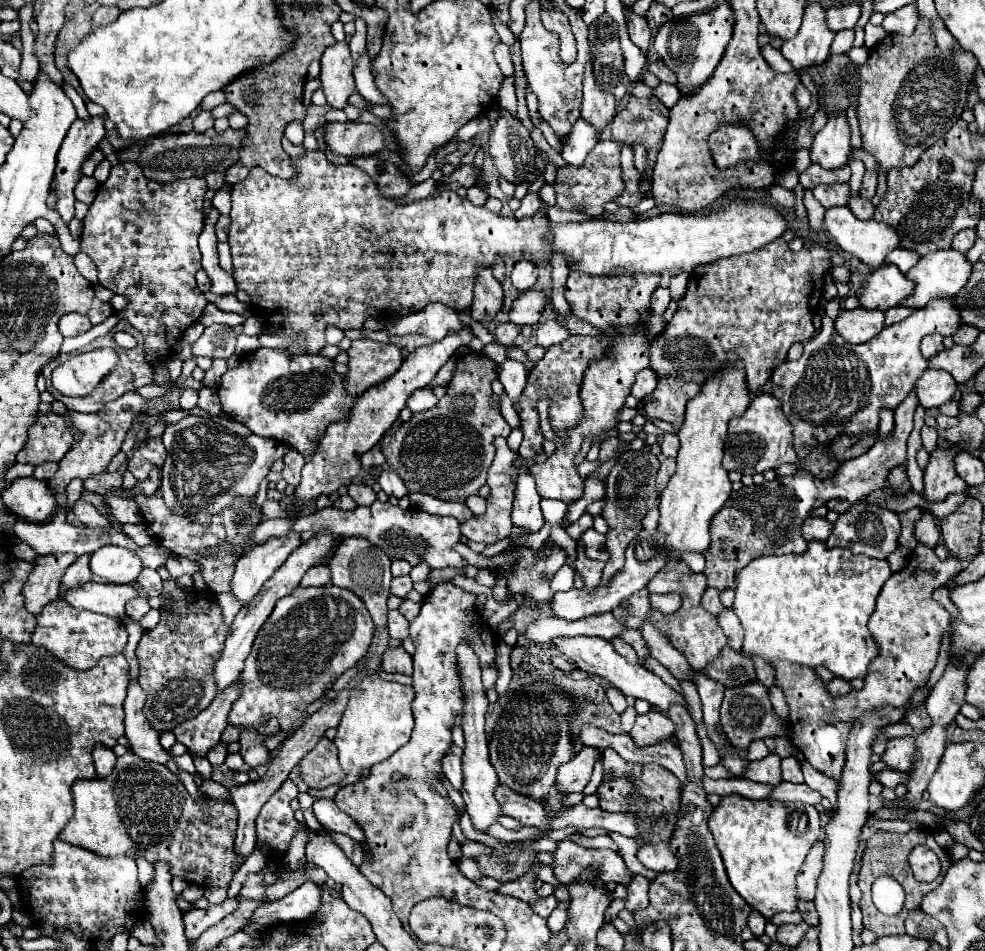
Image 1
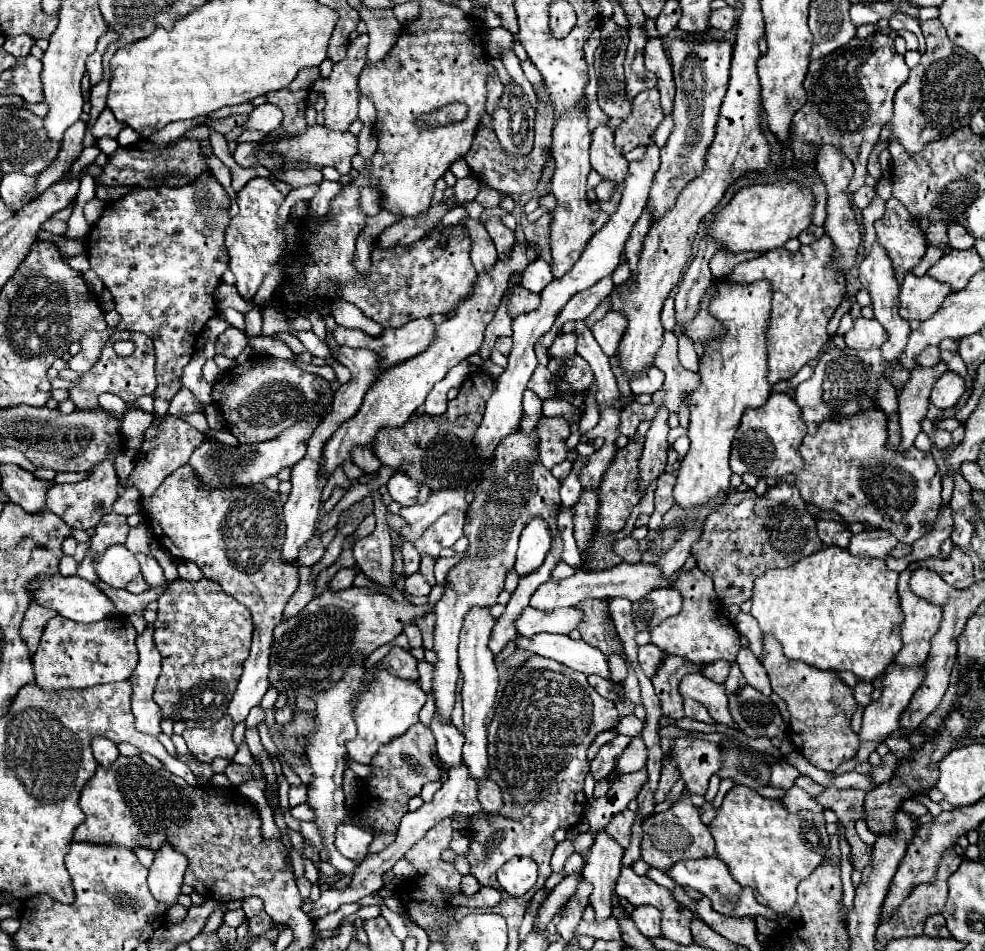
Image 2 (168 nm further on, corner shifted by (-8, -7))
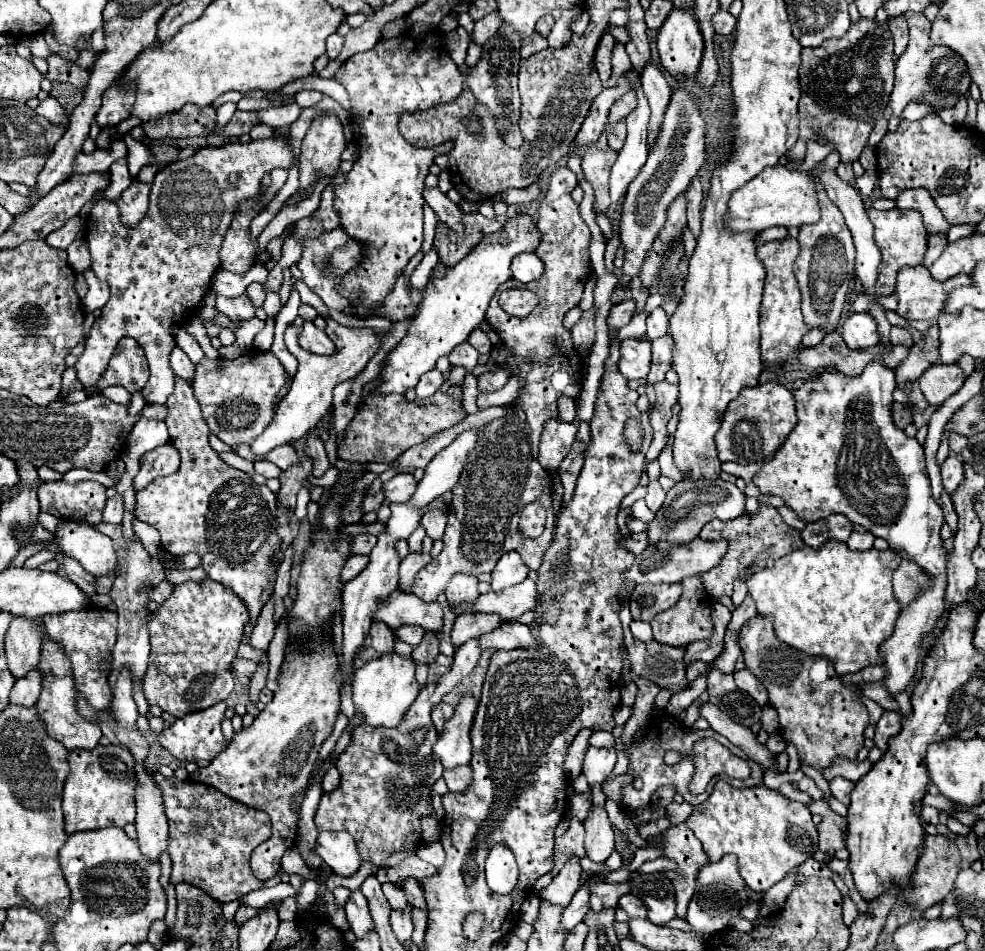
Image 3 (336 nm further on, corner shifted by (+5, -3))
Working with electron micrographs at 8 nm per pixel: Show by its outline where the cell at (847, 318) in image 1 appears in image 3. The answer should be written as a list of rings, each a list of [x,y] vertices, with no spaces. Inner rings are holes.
[[[854,313],[842,325],[842,339],[850,349],[866,349],[878,343],[876,323],[868,313]]]

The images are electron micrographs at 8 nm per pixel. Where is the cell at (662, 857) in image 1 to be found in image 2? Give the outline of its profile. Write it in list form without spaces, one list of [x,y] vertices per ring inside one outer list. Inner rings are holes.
[[[717,857],[679,861],[677,865],[673,865],[669,869],[667,875],[671,879],[675,879],[679,885],[689,885],[689,887],[701,891],[705,897],[709,897],[713,911],[717,911],[725,917],[757,917],[757,915],[763,915],[765,919],[777,919],[777,915],[773,911],[769,911],[761,903],[757,903],[757,899],[749,887],[741,887],[735,883],[735,879],[729,873],[729,867],[723,861],[719,861]]]

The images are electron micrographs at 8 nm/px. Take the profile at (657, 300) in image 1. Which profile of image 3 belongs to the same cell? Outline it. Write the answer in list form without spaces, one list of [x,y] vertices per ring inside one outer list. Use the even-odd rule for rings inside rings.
[[[654,309],[648,319],[648,331],[646,331],[646,337],[652,341],[652,339],[658,339],[660,335],[666,335],[668,331],[668,315],[664,313],[664,309]]]

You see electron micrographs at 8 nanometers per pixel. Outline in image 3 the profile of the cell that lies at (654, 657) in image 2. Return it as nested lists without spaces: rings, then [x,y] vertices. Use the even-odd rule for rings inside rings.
[[[624,599],[621,604],[619,618],[623,628],[624,645],[628,649],[630,659],[630,675],[654,679],[660,687],[672,687],[674,691],[682,691],[686,687],[686,667],[680,663],[684,657],[684,647],[668,647],[656,641],[642,643],[632,637],[630,623],[633,621],[629,602]]]

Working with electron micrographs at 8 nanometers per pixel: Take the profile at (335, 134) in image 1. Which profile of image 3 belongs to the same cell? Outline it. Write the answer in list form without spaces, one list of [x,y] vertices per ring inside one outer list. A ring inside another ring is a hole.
[[[268,137],[260,141],[250,141],[246,145],[228,143],[224,147],[202,147],[196,155],[184,161],[174,161],[156,173],[150,185],[148,213],[138,225],[126,227],[120,221],[120,209],[114,201],[98,201],[92,207],[90,217],[86,219],[86,243],[92,255],[94,275],[110,285],[110,301],[102,307],[102,315],[94,321],[84,343],[84,353],[74,365],[78,379],[86,391],[92,391],[92,383],[96,383],[100,371],[104,371],[104,367],[108,365],[116,343],[122,337],[134,337],[146,351],[146,359],[150,365],[148,385],[140,393],[148,405],[166,403],[168,395],[174,391],[174,371],[168,357],[176,343],[170,331],[174,325],[190,321],[196,315],[200,301],[206,297],[212,285],[212,277],[220,267],[218,251],[224,239],[224,231],[228,231],[228,223],[232,221],[232,211],[236,209],[236,203],[240,199],[258,195],[258,185],[264,173],[270,173],[276,167],[290,169],[292,165],[298,165],[298,159],[294,157],[290,137]]]

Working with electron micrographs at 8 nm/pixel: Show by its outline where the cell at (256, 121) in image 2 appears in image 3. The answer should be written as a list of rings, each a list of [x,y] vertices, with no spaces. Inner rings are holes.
[[[288,103],[282,107],[268,107],[268,109],[256,109],[254,111],[258,117],[258,123],[264,123],[268,127],[282,127],[282,125],[290,125],[298,119],[300,115],[300,107],[296,103]]]

